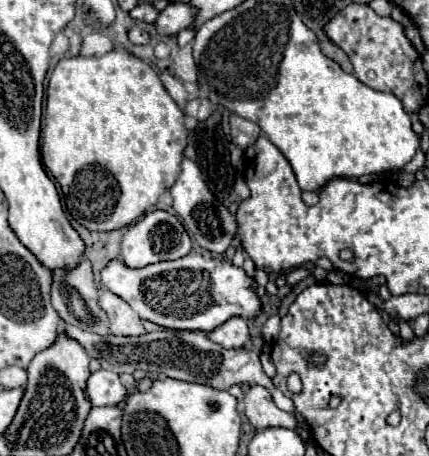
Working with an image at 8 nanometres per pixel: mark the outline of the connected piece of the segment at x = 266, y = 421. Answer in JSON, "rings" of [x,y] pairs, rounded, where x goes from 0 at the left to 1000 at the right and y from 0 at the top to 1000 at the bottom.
{"rings":[[[599,842],[585,846],[571,864],[566,886],[571,886],[571,912],[599,943],[618,943],[618,939],[636,939],[636,934],[655,934],[655,939],[674,939],[674,943],[692,939],[688,912],[650,899],[641,890],[627,855],[613,846],[599,846]]]}

